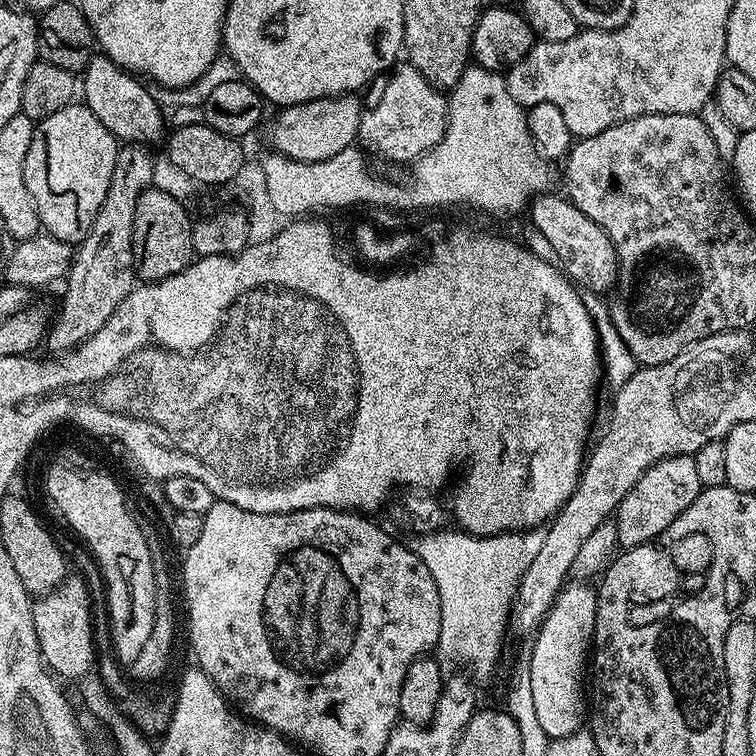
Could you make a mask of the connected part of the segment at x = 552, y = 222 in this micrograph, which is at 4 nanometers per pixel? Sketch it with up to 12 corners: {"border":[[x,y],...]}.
{"border":[[567,195],[537,196],[532,224],[573,285],[616,282],[606,230]]}

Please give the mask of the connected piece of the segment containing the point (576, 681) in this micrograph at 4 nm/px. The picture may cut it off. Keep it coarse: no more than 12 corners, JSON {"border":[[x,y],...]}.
{"border":[[565,583],[530,644],[549,740],[581,731],[597,589]]}

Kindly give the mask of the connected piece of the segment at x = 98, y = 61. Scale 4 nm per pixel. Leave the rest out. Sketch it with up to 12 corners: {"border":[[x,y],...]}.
{"border":[[103,54],[84,67],[83,103],[117,141],[165,139],[166,112]]}

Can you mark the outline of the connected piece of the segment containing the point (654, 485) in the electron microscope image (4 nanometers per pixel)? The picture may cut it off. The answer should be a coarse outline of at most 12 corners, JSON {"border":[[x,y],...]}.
{"border":[[694,455],[660,460],[622,498],[621,549],[655,541],[702,491]]}

